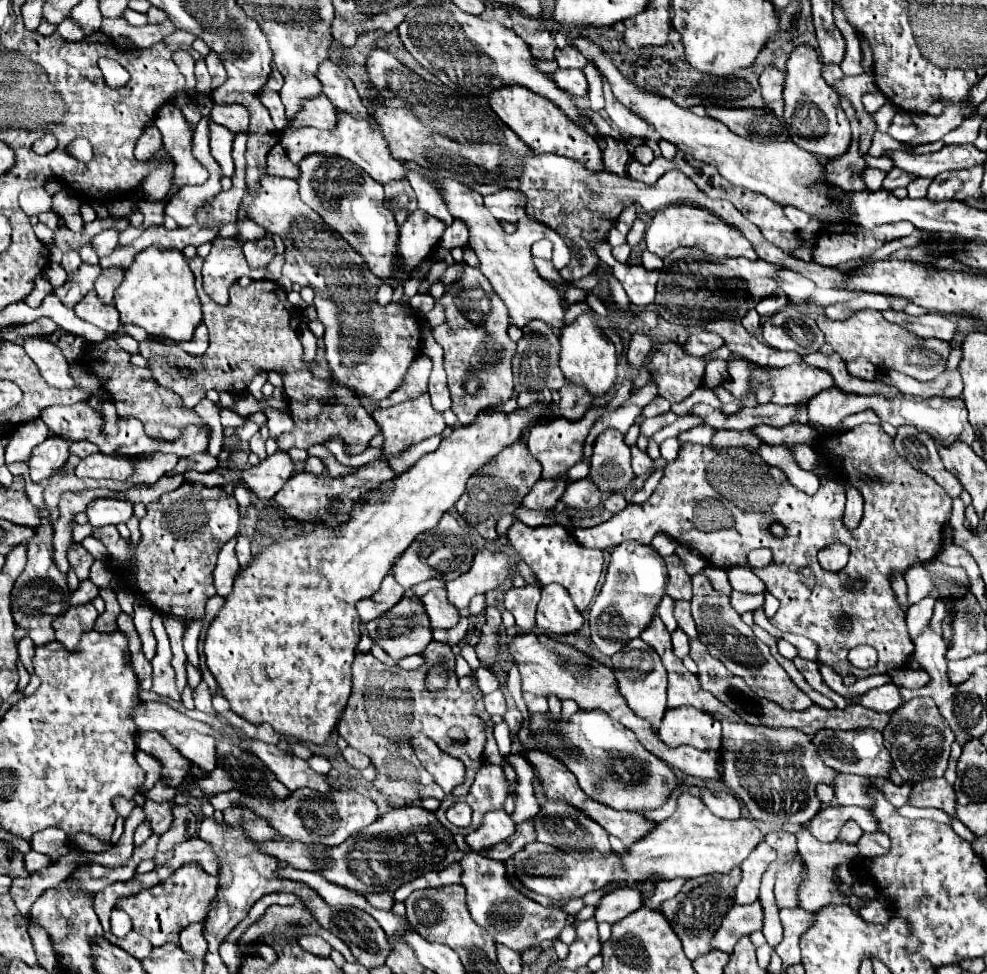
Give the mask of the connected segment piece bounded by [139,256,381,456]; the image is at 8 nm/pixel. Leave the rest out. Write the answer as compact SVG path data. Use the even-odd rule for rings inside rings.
M197 256L189 260L189 268L195 274L197 294L203 306L203 322L209 328L209 350L203 356L191 356L187 352L181 352L181 348L169 348L151 340L139 342L139 354L147 360L155 382L177 392L183 398L183 404L187 408L193 408L199 400L203 400L207 390L241 396L241 392L247 390L251 378L259 370L271 372L283 368L283 386L289 396L289 414L295 422L295 432L285 432L277 438L279 450L307 450L313 444L325 444L333 436L339 436L343 440L347 456L365 452L373 436L377 436L381 430L373 416L361 406L359 398L351 398L347 390L335 390L335 386L331 386L331 382L327 380L313 378L311 368L317 366L317 362L305 364L301 360L303 346L297 336L297 322L301 322L301 312L287 300L287 292L277 282L269 280L251 282L247 288L233 284L233 288L229 290L229 304L219 306L205 294L201 286L201 262L203 258ZM177 368L189 368L191 378L181 378L177 374ZM327 394L339 394L339 398L343 398L343 404L335 406L335 410L327 410L327 406L323 406L323 398L327 398Z

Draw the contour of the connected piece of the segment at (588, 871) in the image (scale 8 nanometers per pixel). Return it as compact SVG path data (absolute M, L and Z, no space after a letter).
M681 794L677 800L677 810L657 824L645 838L623 848L623 852L611 850L601 860L575 860L571 854L561 852L549 844L531 842L513 856L515 876L529 890L543 894L553 900L571 900L583 898L587 892L599 890L609 884L625 882L635 886L645 880L671 880L671 878L699 878L715 872L731 872L741 866L747 854L763 840L761 830L753 820L723 820L707 806L691 796Z

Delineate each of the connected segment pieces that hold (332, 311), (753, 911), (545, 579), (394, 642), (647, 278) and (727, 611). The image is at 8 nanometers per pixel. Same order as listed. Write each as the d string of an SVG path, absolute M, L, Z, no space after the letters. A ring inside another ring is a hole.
M263 176L259 180L261 190L253 198L253 202L245 208L247 218L263 226L269 234L279 234L285 244L285 264L283 264L283 274L291 282L299 282L303 286L313 288L315 298L313 306L317 308L319 320L325 326L325 354L327 354L327 364L331 372L331 382L339 384L347 390L351 390L355 396L363 396L369 404L377 404L385 400L395 388L401 386L403 374L411 366L411 362L419 356L421 350L421 322L419 318L411 312L411 306L399 306L395 302L387 306L379 306L373 300L373 294L367 294L367 264L351 246L335 234L335 230L327 228L327 224L315 214L307 204L301 202L299 192L297 192L297 182L289 178L277 178L277 176Z
M761 902L739 906L735 904L727 916L723 918L721 928L715 932L711 940L711 948L721 950L725 954L733 954L733 946L739 942L741 936L751 934L763 928L763 906Z
M515 522L515 526L511 526L507 530L507 538L509 538L511 546L517 550L517 554L531 566L531 570L535 572L535 576L539 580L539 586L547 586L551 582L561 584L569 592L569 596L575 602L579 612L585 612L589 608L589 602L595 596L597 582L599 582L601 568L603 568L601 550L583 548L575 540L575 536L559 524L545 526L545 528L529 528L521 522Z
M403 598L397 606L393 606L387 614L365 624L365 632L373 638L377 646L381 646L393 660L401 660L411 654L423 654L427 644L433 640L431 626L427 622L427 614L423 614L423 606L419 606L419 598Z
M607 242L595 244L599 260L611 268L613 276L623 284L631 304L649 306L655 300L655 286L659 272L647 272L641 264L621 264L611 256L611 246ZM603 244L603 246L601 246Z
M701 572L695 574L691 578L691 582L693 582L693 598L691 598L693 620L699 630L699 640L707 646L709 654L719 658L729 672L741 676L751 686L751 690L755 690L759 696L767 698L769 702L775 702L777 706L781 706L785 710L807 710L809 706L813 706L813 700L791 682L787 672L771 656L769 646L759 642L753 636L751 628L733 610L729 596L715 592L711 588L711 582Z

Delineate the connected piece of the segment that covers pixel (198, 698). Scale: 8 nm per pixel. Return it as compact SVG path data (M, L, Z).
M201 682L201 684L197 686L193 698L195 698L195 708L197 708L197 710L215 716L215 710L213 710L213 706L211 706L211 694L209 694L209 688L207 688L205 682Z

